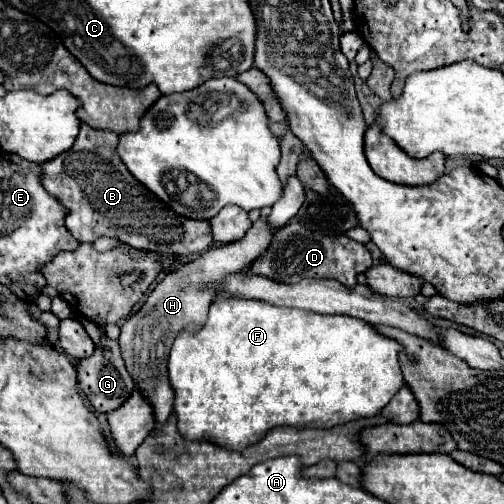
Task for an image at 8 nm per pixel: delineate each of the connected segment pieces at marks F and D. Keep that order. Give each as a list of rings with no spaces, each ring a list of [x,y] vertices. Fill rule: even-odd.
[[[218,296],[208,314],[208,322],[200,328],[186,328],[174,342],[170,358],[168,358],[168,374],[170,374],[170,384],[176,392],[174,400],[174,412],[178,414],[178,430],[182,436],[188,436],[188,440],[194,438],[212,438],[216,444],[224,444],[228,448],[246,448],[248,444],[256,444],[262,440],[272,428],[276,426],[310,426],[310,428],[332,428],[338,424],[346,424],[358,418],[370,418],[378,414],[390,398],[404,386],[404,376],[400,370],[400,352],[402,344],[396,340],[376,332],[376,328],[364,320],[358,318],[346,318],[346,316],[324,316],[316,314],[310,310],[300,310],[300,308],[282,308],[282,306],[272,306],[264,300],[246,300],[246,298],[236,298],[236,296]]]
[[[290,222],[282,226],[276,236],[272,238],[270,246],[266,248],[264,254],[260,254],[248,274],[260,274],[268,276],[270,280],[284,282],[284,284],[296,284],[302,278],[328,278],[328,280],[338,280],[344,286],[352,288],[356,284],[358,274],[368,270],[372,266],[370,252],[364,244],[348,238],[348,236],[324,236],[320,232],[310,232],[304,230],[304,224],[300,222]]]

